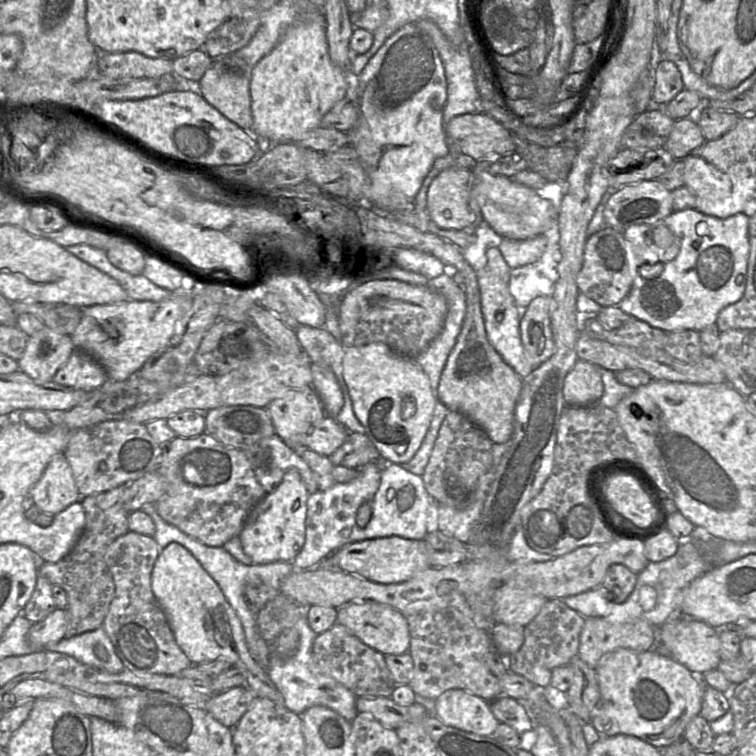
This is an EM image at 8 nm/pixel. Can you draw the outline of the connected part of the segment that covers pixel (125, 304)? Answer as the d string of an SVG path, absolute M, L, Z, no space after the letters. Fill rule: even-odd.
M180 287L177 291L171 292L171 296L169 298L159 302L127 300L127 301L113 303L113 304L98 304L98 305L82 308L81 321L79 325L76 327L73 334L71 335L72 342L76 347L76 349L87 348L100 357L100 359L103 361L103 363L106 365L108 369L107 380L116 381L116 382L125 381L128 378L130 378L132 375L137 373L140 370L140 368L143 366L143 364L147 361L148 358L150 358L153 354L155 354L160 349L167 346L167 344L169 343L170 339L172 338L175 332L175 324L177 320L179 320L191 308L193 299L194 298L192 296L192 287L191 287L191 292L182 290Z

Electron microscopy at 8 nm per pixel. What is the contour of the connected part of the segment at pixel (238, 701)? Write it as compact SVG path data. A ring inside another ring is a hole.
M244 687L213 693L204 708L222 725L233 728L248 710L254 696Z

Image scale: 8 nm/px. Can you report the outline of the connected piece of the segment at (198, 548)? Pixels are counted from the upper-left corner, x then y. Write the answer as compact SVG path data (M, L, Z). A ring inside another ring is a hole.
M145 503L139 510L150 516L154 522L155 533L152 538L158 545L159 553L170 543L178 543L182 545L193 555L201 567L217 583L226 600L234 609L242 623L246 645L251 656L267 671L268 660L270 657L270 645L259 634L256 625L256 616L249 610L245 602L243 589L247 584L266 585L266 587L271 587L272 589L279 589L282 580L293 571L291 562L274 562L263 565L253 564L250 557L244 553L239 537L230 539L222 547L208 547L186 535L177 527L164 521L157 513L155 504Z

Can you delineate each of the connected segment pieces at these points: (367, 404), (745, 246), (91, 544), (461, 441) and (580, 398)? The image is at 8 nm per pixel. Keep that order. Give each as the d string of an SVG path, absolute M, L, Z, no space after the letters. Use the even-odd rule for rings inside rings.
M382 342L348 347L343 376L354 413L381 459L399 465L409 462L427 433L436 403L429 377L417 360L397 353Z
M686 209L682 211L674 211L666 218L654 223L654 224L642 224L630 226L623 232L625 240L628 242L628 262L631 275L633 277L633 283L630 292L627 296L620 301L617 305L625 313L633 316L641 321L645 321L654 328L659 328L666 333L681 331L681 330L695 330L701 331L705 327L715 324L719 312L726 306L733 304L741 299L744 295L746 288L746 274L748 268L748 258L750 252L750 242L748 235L749 217L738 213L726 219L719 219L716 217L705 215L696 209ZM660 226L667 227L674 235L675 242L673 245L666 249L658 247L652 240L652 232L654 229Z
M124 485L109 491L81 498L85 513L85 526L72 551L56 563L44 561L39 573L52 585L62 587L68 596L67 629L65 638L95 630L102 626L114 596L112 574L105 561L107 547L129 531L129 513L124 509L122 496Z
M449 410L422 474L424 486L432 499L455 509L470 504L479 479L493 466L492 445L492 440L482 428L463 413Z
M577 359L564 380L563 394L567 404L591 406L598 402L604 391L601 368Z

